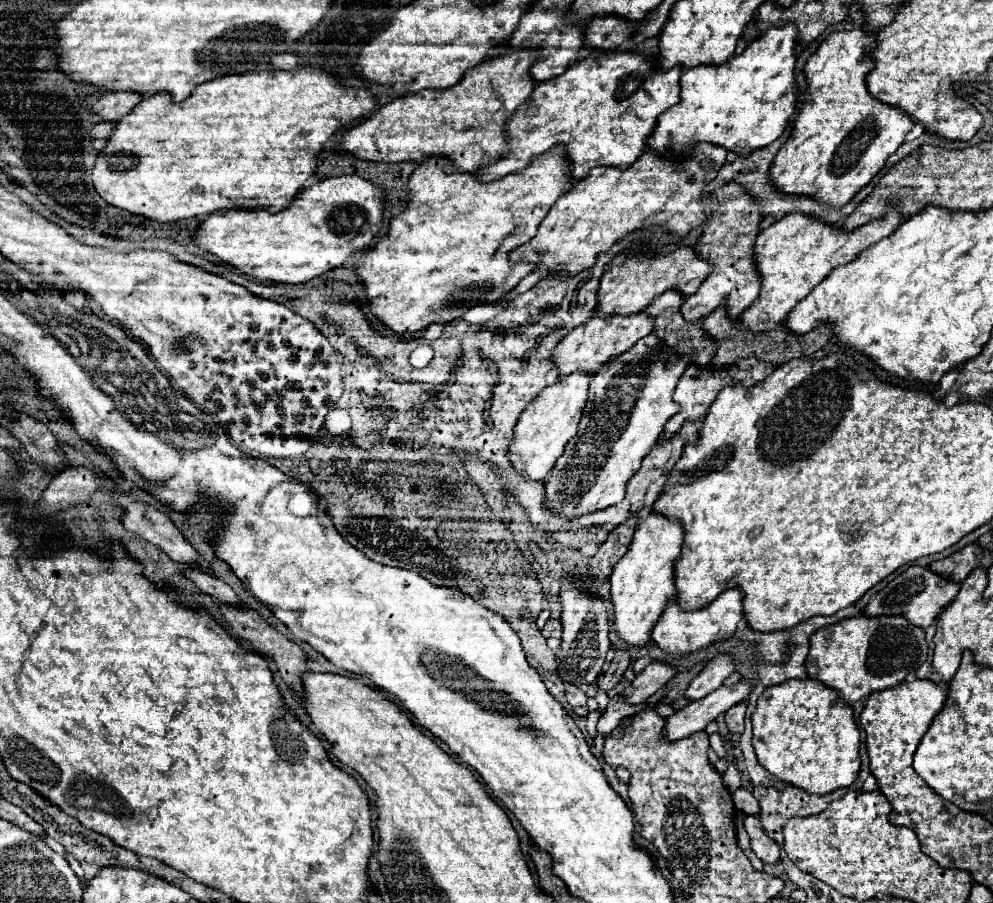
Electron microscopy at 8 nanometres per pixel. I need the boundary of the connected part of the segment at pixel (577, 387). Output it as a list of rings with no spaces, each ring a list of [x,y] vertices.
[[[568,375],[568,379],[560,379],[558,383],[548,385],[538,395],[538,399],[534,399],[520,415],[514,427],[514,437],[508,447],[508,459],[522,479],[542,483],[548,481],[550,469],[554,467],[556,459],[564,453],[564,445],[568,443],[568,439],[576,433],[582,409],[586,405],[588,385],[588,375]]]

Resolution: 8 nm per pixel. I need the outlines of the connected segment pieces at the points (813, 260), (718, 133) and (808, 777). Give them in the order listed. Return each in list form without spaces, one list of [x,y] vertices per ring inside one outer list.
[[[896,211],[884,219],[884,223],[868,223],[868,227],[860,227],[860,231],[852,231],[852,235],[844,235],[842,227],[832,227],[820,223],[816,219],[808,219],[802,215],[786,215],[772,223],[768,229],[760,233],[754,243],[754,263],[760,271],[762,287],[758,299],[740,315],[742,325],[752,333],[766,333],[778,327],[788,311],[802,301],[818,283],[822,283],[832,269],[840,265],[848,265],[854,261],[864,249],[880,239],[892,235],[900,223],[896,223]]]
[[[772,27],[760,39],[752,41],[742,55],[732,57],[724,65],[698,65],[692,69],[684,69],[680,77],[680,103],[660,113],[652,135],[646,139],[646,145],[658,155],[674,155],[688,157],[688,151],[696,143],[712,143],[724,147],[726,151],[736,153],[738,157],[748,157],[752,151],[762,149],[776,141],[796,105],[796,81],[794,81],[794,57],[796,49],[796,29],[794,27]]]
[[[790,679],[764,689],[752,713],[752,727],[752,745],[760,759],[760,765],[778,779],[796,783],[796,787],[808,793],[826,795],[840,787],[850,787],[860,773],[860,733],[854,721],[854,711],[848,703],[840,701],[840,695],[834,689],[824,687],[824,683],[820,681]]]

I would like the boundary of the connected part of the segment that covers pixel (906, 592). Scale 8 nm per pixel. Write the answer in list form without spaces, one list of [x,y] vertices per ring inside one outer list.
[[[914,565],[914,567],[908,567],[904,573],[896,575],[886,585],[886,589],[878,591],[870,599],[870,603],[866,605],[864,613],[870,615],[870,617],[904,615],[910,623],[916,623],[918,627],[926,629],[926,627],[930,627],[936,621],[936,617],[942,613],[942,609],[948,607],[948,603],[954,601],[954,597],[958,595],[958,589],[960,589],[960,585],[956,581],[952,581],[948,577],[942,577],[942,575],[936,575],[928,567]]]

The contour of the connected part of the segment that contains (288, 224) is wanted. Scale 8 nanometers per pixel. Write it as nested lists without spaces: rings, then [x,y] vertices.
[[[358,175],[332,177],[312,187],[306,187],[294,197],[294,201],[286,209],[278,213],[268,213],[264,209],[214,211],[202,223],[198,223],[192,239],[206,253],[216,255],[224,265],[232,265],[244,275],[256,277],[260,281],[270,281],[270,283],[298,285],[330,269],[340,267],[346,259],[350,259],[354,253],[366,249],[372,243],[372,239],[376,237],[376,233],[372,233],[376,231],[374,223],[380,223],[378,219],[382,219],[384,213],[384,203],[380,195],[382,195],[380,187],[372,185],[370,181]]]

